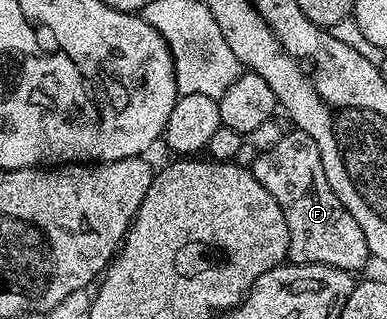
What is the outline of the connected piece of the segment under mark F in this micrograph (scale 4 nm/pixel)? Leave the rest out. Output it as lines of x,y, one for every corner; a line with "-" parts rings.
289,130
286,136
279,137
266,152
254,158
251,171
283,210
289,231
288,263
322,264
350,274
357,274
365,263
370,263
367,238
363,238
359,222
351,218
335,190
331,190
327,174
323,174
319,146
306,132

